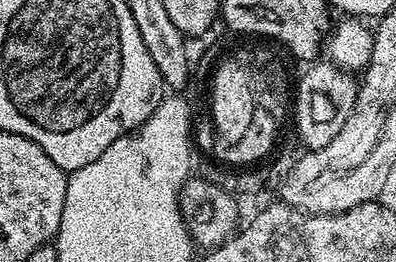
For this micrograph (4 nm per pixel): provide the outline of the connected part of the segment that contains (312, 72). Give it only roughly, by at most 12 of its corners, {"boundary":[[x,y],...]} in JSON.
{"boundary":[[314,62],[296,80],[292,118],[328,146],[358,97],[351,73]]}

